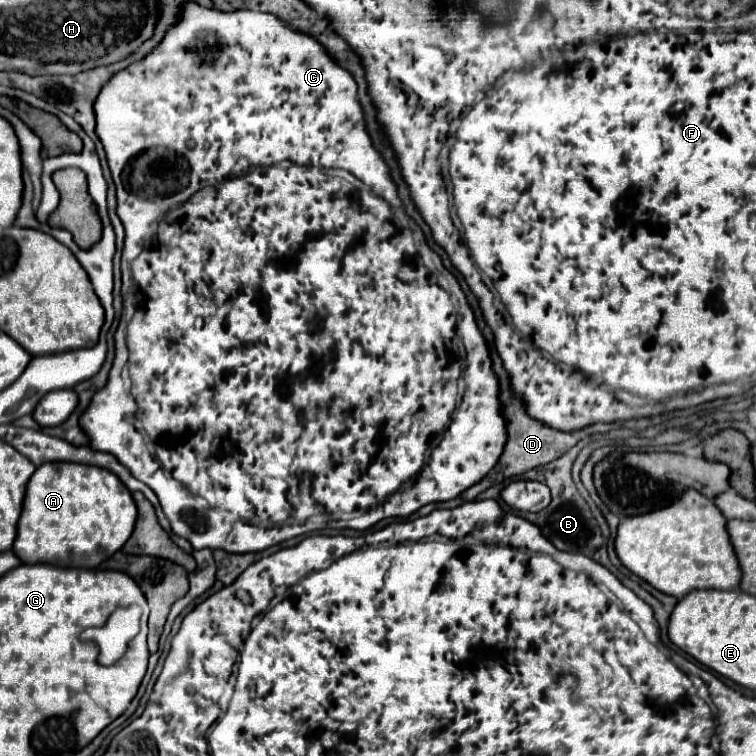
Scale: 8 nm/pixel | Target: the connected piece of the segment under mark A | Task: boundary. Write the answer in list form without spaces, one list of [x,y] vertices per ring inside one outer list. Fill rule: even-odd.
[[[50,462],[36,468],[28,482],[12,550],[22,564],[94,570],[126,544],[134,522],[136,504],[118,476],[86,464]]]

